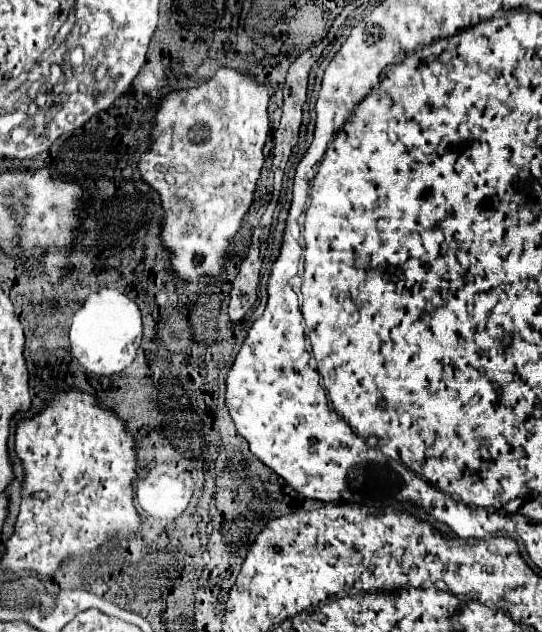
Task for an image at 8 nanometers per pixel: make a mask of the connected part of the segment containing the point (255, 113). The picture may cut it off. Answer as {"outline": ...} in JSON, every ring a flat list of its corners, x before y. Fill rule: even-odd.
{"outline":[[219,69,211,81,185,91,173,91,161,99,155,115,157,123,151,131,153,147,141,157,139,171,143,181,161,195,165,209,161,239,169,249,173,271,183,281,191,281,201,275,219,275,231,261,231,237,241,229,241,221,253,203,255,183,263,167,261,149,269,133,267,103,267,87,237,69]]}

